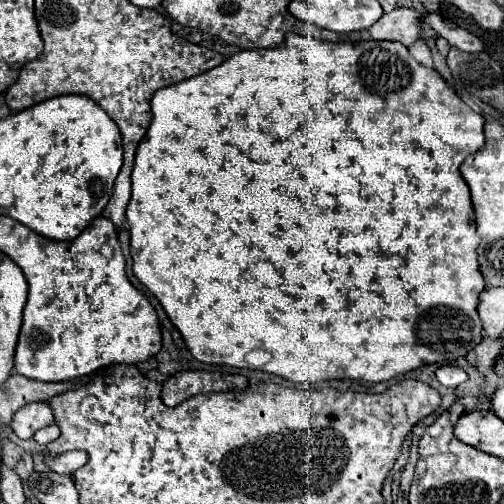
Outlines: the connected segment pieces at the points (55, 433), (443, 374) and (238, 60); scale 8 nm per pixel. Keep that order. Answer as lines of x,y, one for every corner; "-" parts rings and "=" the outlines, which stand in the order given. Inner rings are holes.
52,424
52,426
46,426
46,428
38,430
38,432
34,434
34,440
36,440
38,444
48,444
48,442
56,440
58,436
60,436
60,428
58,428
56,424
=
442,366
442,368
438,368
436,370
436,378
438,378
438,382
442,386
450,386
450,388
456,388
462,382
468,380
466,372
462,368
458,368
458,366
=
288,34
282,46
276,48
264,48
264,50
244,50
234,56
230,56
220,66
192,76
188,80
182,80
174,86
166,86
162,90
156,90
152,100
152,124
144,136
144,140
138,144
134,170
132,170
132,198
126,208
126,220
130,224
130,256
134,260
132,272
134,276
158,298
158,302
164,306
168,318
172,324
180,330
188,350
192,356
206,364
224,364
232,368
260,370
276,376
282,376
290,382
322,382
332,378
356,378
356,380
368,380
368,382
384,382
398,374
416,370
424,364
452,364
456,358
464,356
468,350
476,348
476,344
482,340
482,324
476,312
478,296
484,290
484,278
478,270
476,262
476,226
472,218
472,202
468,196
468,186
464,178
460,176
460,164
472,154
484,148
484,118
476,114
470,106
466,106
456,92
444,81
442,76
434,68
426,68
418,64
410,54
408,48
400,42
358,42
358,44
334,44
334,42
322,42
314,40
302,34
-
392,68
392,92
388,86

